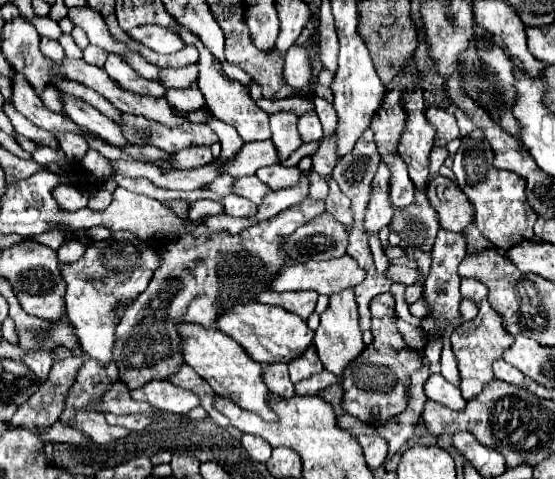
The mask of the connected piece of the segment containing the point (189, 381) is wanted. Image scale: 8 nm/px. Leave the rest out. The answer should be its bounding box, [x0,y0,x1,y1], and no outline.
[167,364,229,426]

